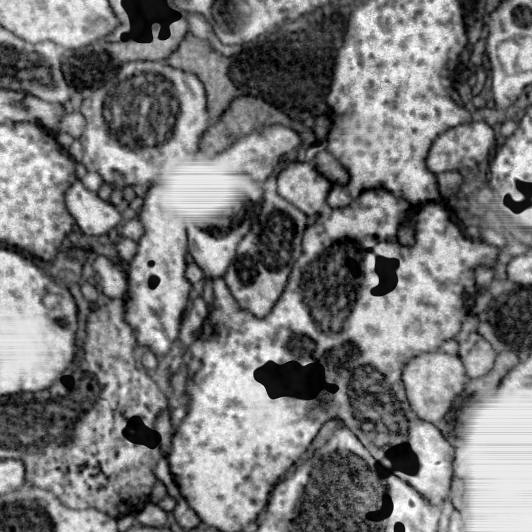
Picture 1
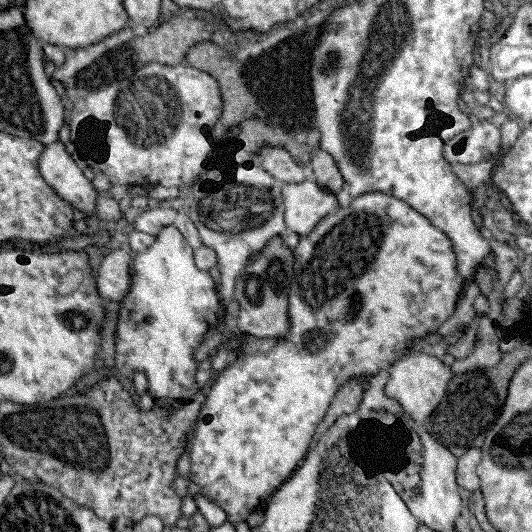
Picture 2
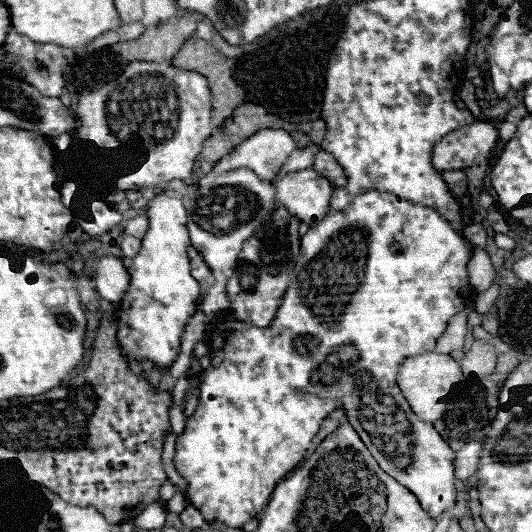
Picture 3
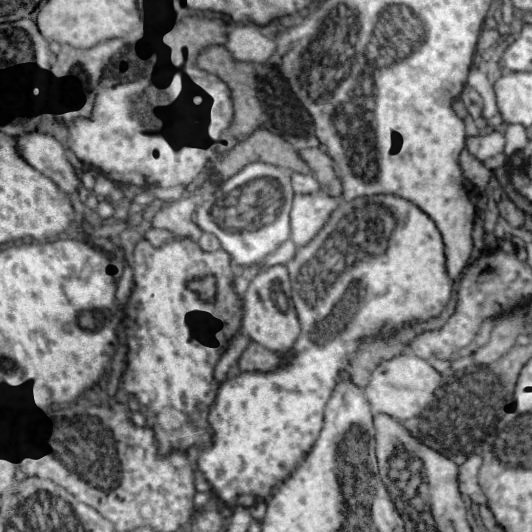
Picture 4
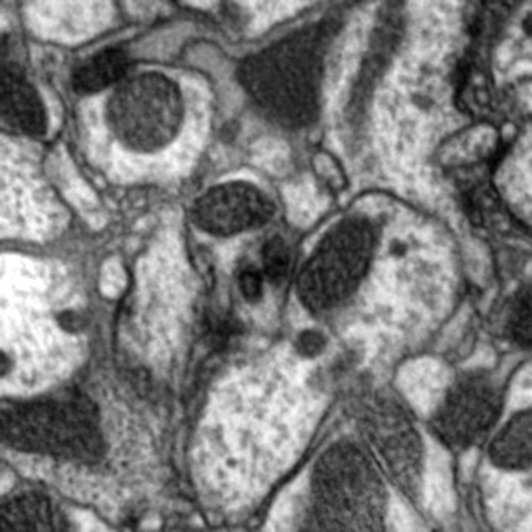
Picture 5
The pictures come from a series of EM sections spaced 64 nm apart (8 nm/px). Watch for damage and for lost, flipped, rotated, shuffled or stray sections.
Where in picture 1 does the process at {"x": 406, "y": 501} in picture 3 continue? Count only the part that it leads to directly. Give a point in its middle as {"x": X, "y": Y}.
{"x": 326, "y": 528}

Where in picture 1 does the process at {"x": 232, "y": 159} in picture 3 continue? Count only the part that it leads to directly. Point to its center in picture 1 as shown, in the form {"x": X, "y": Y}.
{"x": 258, "y": 154}

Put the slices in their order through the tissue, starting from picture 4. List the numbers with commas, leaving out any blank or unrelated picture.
4, 2, 5, 3, 1

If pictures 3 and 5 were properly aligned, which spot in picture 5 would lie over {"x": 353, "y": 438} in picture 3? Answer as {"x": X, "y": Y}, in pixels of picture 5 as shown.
{"x": 353, "y": 438}

